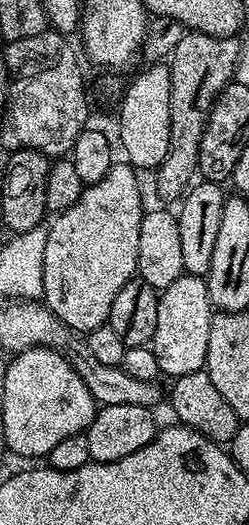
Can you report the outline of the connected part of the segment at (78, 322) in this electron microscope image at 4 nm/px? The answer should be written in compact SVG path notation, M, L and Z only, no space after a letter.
M115 163L99 183L84 186L79 199L75 199L67 211L56 214L53 222L48 222L49 233L43 254L43 301L68 329L78 334L88 335L95 327L106 324L115 295L123 291L126 283L134 280L139 259L139 223L143 212L141 185L137 177L138 170L132 165Z

